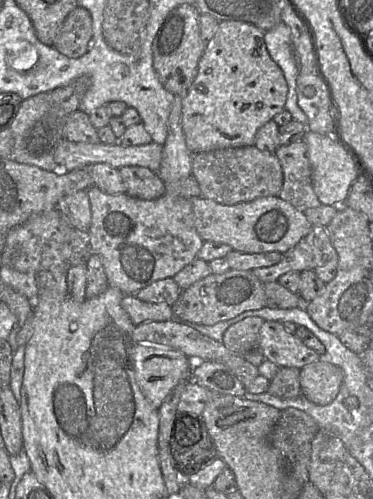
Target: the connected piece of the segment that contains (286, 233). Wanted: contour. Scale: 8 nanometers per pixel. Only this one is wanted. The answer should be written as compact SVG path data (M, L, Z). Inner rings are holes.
M278 196L223 205L211 199L191 199L194 225L203 241L227 244L242 253L287 252L310 232L312 224L304 213Z

